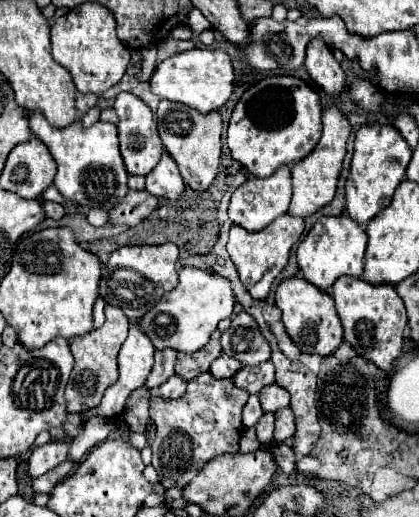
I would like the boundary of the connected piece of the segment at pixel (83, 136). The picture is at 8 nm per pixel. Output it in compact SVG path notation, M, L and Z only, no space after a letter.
M32 114L30 130L48 146L52 158L58 164L58 174L54 178L54 186L58 192L70 200L80 204L82 208L94 208L110 212L122 198L128 194L128 174L120 156L118 130L114 124L96 122L90 128L84 128L80 122L74 122L66 128L54 128L42 114Z

